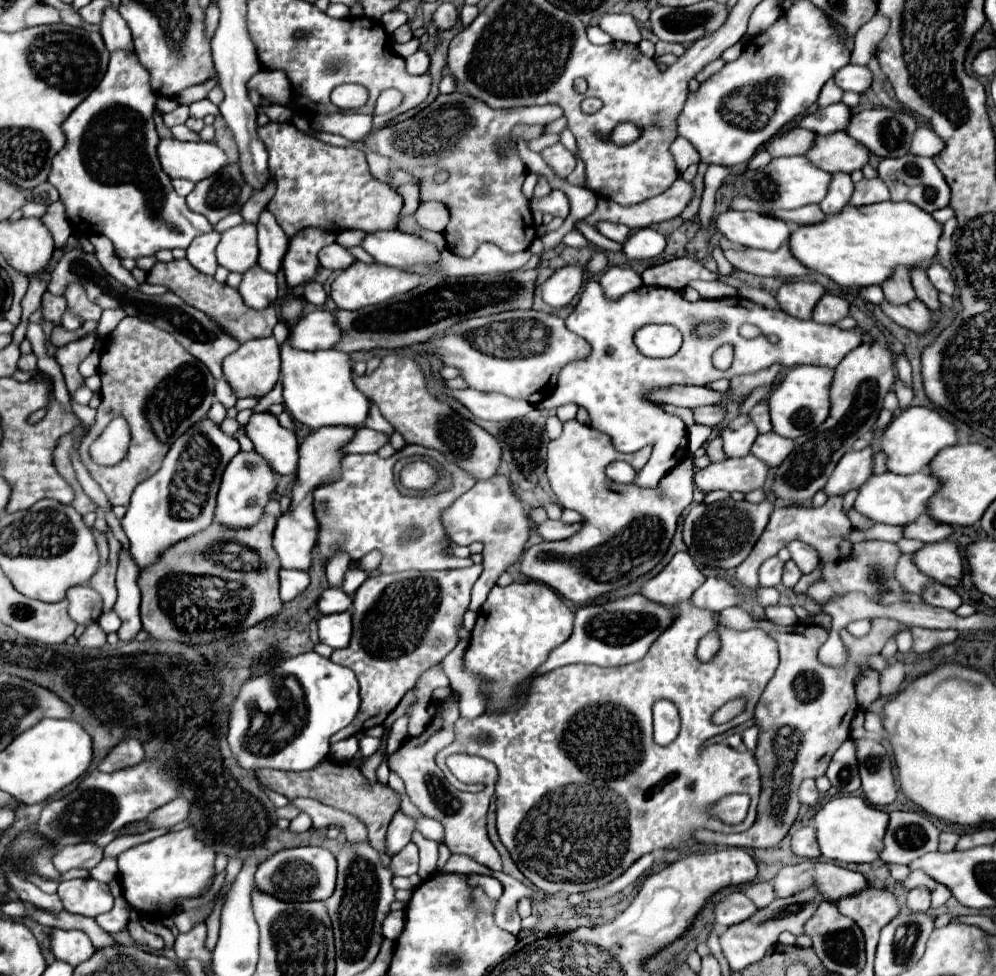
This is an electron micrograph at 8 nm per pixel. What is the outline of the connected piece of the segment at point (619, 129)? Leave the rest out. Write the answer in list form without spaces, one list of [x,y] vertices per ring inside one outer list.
[[[620,124],[610,134],[610,140],[616,144],[628,144],[628,142],[634,142],[638,136],[640,136],[640,130],[634,124]]]

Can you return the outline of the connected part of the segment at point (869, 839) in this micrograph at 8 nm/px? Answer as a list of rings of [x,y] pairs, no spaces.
[[[834,796],[816,812],[812,826],[818,830],[818,844],[824,858],[840,862],[874,862],[884,848],[888,818],[888,812],[866,804],[860,796]]]

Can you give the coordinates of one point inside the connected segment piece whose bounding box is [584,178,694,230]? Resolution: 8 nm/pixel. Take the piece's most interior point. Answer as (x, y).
(669, 204)

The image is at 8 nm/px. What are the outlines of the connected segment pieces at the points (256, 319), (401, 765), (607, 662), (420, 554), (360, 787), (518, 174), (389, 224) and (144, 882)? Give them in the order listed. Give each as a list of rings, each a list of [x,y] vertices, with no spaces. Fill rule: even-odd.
[[[186,258],[172,260],[172,262],[156,262],[154,268],[148,272],[146,282],[166,286],[174,294],[178,294],[182,300],[186,300],[190,306],[208,314],[226,334],[232,334],[232,338],[236,338],[240,344],[254,340],[254,338],[272,336],[272,328],[278,322],[274,306],[268,306],[268,310],[252,310],[250,306],[244,304],[244,300],[240,298],[240,292],[236,288],[230,288],[228,284],[216,282],[214,276],[200,274]]]
[[[452,702],[452,706],[448,706],[448,710],[444,710],[444,714],[440,714],[440,718],[432,718],[432,722],[420,736],[408,738],[390,756],[390,768],[400,774],[400,778],[406,784],[408,798],[422,812],[422,816],[442,822],[444,830],[446,830],[444,844],[450,848],[452,854],[466,854],[466,856],[474,858],[476,862],[488,866],[490,870],[502,870],[500,854],[492,846],[492,842],[486,834],[486,812],[490,806],[490,798],[494,794],[494,786],[486,786],[478,794],[460,792],[450,782],[446,782],[442,770],[434,762],[436,754],[454,740],[456,716],[458,716],[458,702]]]
[[[630,594],[624,598],[610,600],[606,604],[592,604],[592,606],[582,606],[576,610],[576,620],[574,620],[574,632],[572,636],[556,646],[544,666],[536,670],[538,674],[546,674],[554,668],[566,666],[566,664],[596,664],[596,666],[622,666],[622,664],[632,664],[640,658],[646,656],[650,644],[658,638],[662,630],[670,626],[674,618],[674,610],[666,608],[656,602],[648,602],[648,598],[642,598],[640,594]]]
[[[404,446],[388,460],[380,458],[378,454],[348,454],[342,460],[342,480],[314,490],[314,510],[320,524],[320,558],[328,560],[336,550],[346,550],[352,560],[358,560],[372,550],[380,550],[384,554],[380,564],[380,570],[384,574],[404,570],[450,570],[472,566],[470,558],[456,558],[454,554],[444,550],[450,538],[442,524],[442,510],[452,506],[452,502],[460,494],[468,492],[476,484],[476,478],[472,478],[472,474],[468,474],[466,470],[460,470],[460,466],[450,464],[454,486],[448,492],[428,498],[402,496],[394,484],[394,464],[404,456],[418,454],[432,456],[440,464],[450,464],[438,450],[422,446]],[[412,528],[420,528],[420,536],[414,540],[406,540],[406,532]]]
[[[324,758],[318,766],[314,766],[312,770],[306,772],[284,772],[284,770],[256,770],[256,778],[260,780],[262,786],[284,794],[288,800],[294,798],[314,798],[326,806],[344,810],[354,814],[366,828],[368,828],[368,842],[374,850],[378,852],[386,852],[384,846],[384,838],[386,838],[386,828],[390,824],[392,814],[400,808],[400,800],[402,796],[398,792],[394,792],[388,784],[380,784],[380,782],[368,782],[362,774],[362,770],[354,764],[348,762],[336,762],[332,758]]]
[[[462,92],[440,94],[414,118],[372,132],[364,144],[368,148],[384,150],[386,158],[396,162],[398,168],[404,168],[418,178],[422,182],[422,202],[440,200],[450,208],[452,218],[444,236],[452,254],[468,258],[484,242],[492,242],[512,254],[526,250],[532,244],[536,226],[528,198],[522,194],[526,168],[520,162],[518,152],[502,158],[494,144],[512,138],[512,128],[518,124],[546,126],[560,116],[562,110],[554,104],[494,110]]]
[[[268,122],[258,128],[260,140],[270,154],[270,174],[276,176],[278,190],[268,202],[268,210],[276,216],[280,228],[292,236],[306,226],[318,226],[330,232],[340,230],[392,230],[402,208],[402,196],[382,186],[366,166],[362,150],[336,148],[300,132],[284,122]]]
[[[188,826],[122,852],[118,856],[118,870],[126,902],[134,908],[144,908],[144,912],[150,914],[158,902],[168,904],[180,896],[200,894],[214,876],[214,852],[200,842],[196,830]]]

